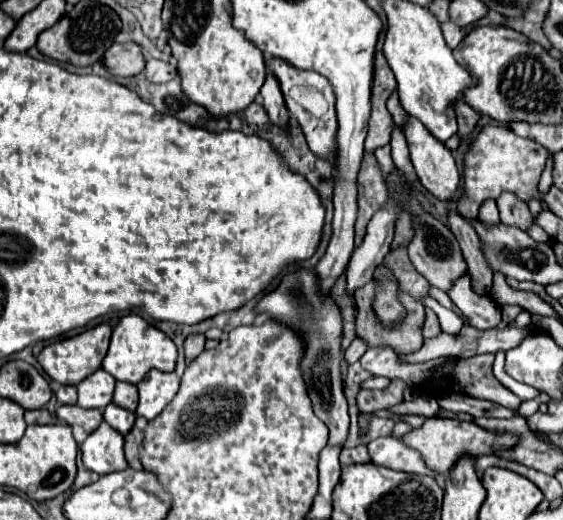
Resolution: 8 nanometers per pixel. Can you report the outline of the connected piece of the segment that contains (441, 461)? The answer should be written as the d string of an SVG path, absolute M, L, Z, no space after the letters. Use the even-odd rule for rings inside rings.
M429 417L425 419L425 423L409 433L405 433L401 437L401 441L419 451L425 465L437 473L435 479L441 488L445 489L445 479L449 475L449 469L453 467L453 463L457 461L459 455L463 453L469 453L469 455L475 455L475 457L481 457L481 455L489 455L493 453L495 449L507 449L509 445L513 445L517 441L517 437L513 435L501 435L497 437L495 433L489 433L485 429L481 429L479 425L475 423L467 423L467 421L457 421L457 419L441 419L441 417Z

